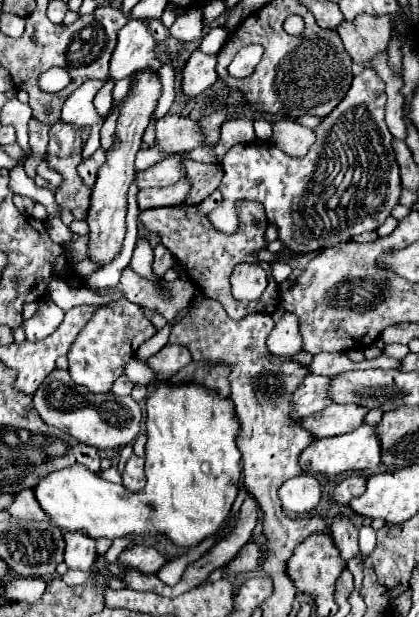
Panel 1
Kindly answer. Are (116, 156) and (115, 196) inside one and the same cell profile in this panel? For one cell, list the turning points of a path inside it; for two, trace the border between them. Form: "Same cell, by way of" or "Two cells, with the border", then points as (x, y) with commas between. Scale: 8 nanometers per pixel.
Same cell, by way of (117, 176)

